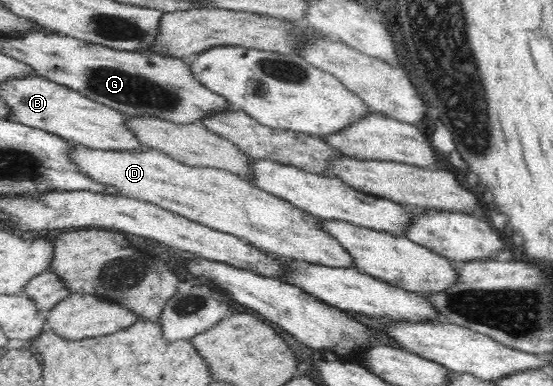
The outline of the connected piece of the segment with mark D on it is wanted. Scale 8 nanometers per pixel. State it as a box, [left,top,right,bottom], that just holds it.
[71,146,354,267]

